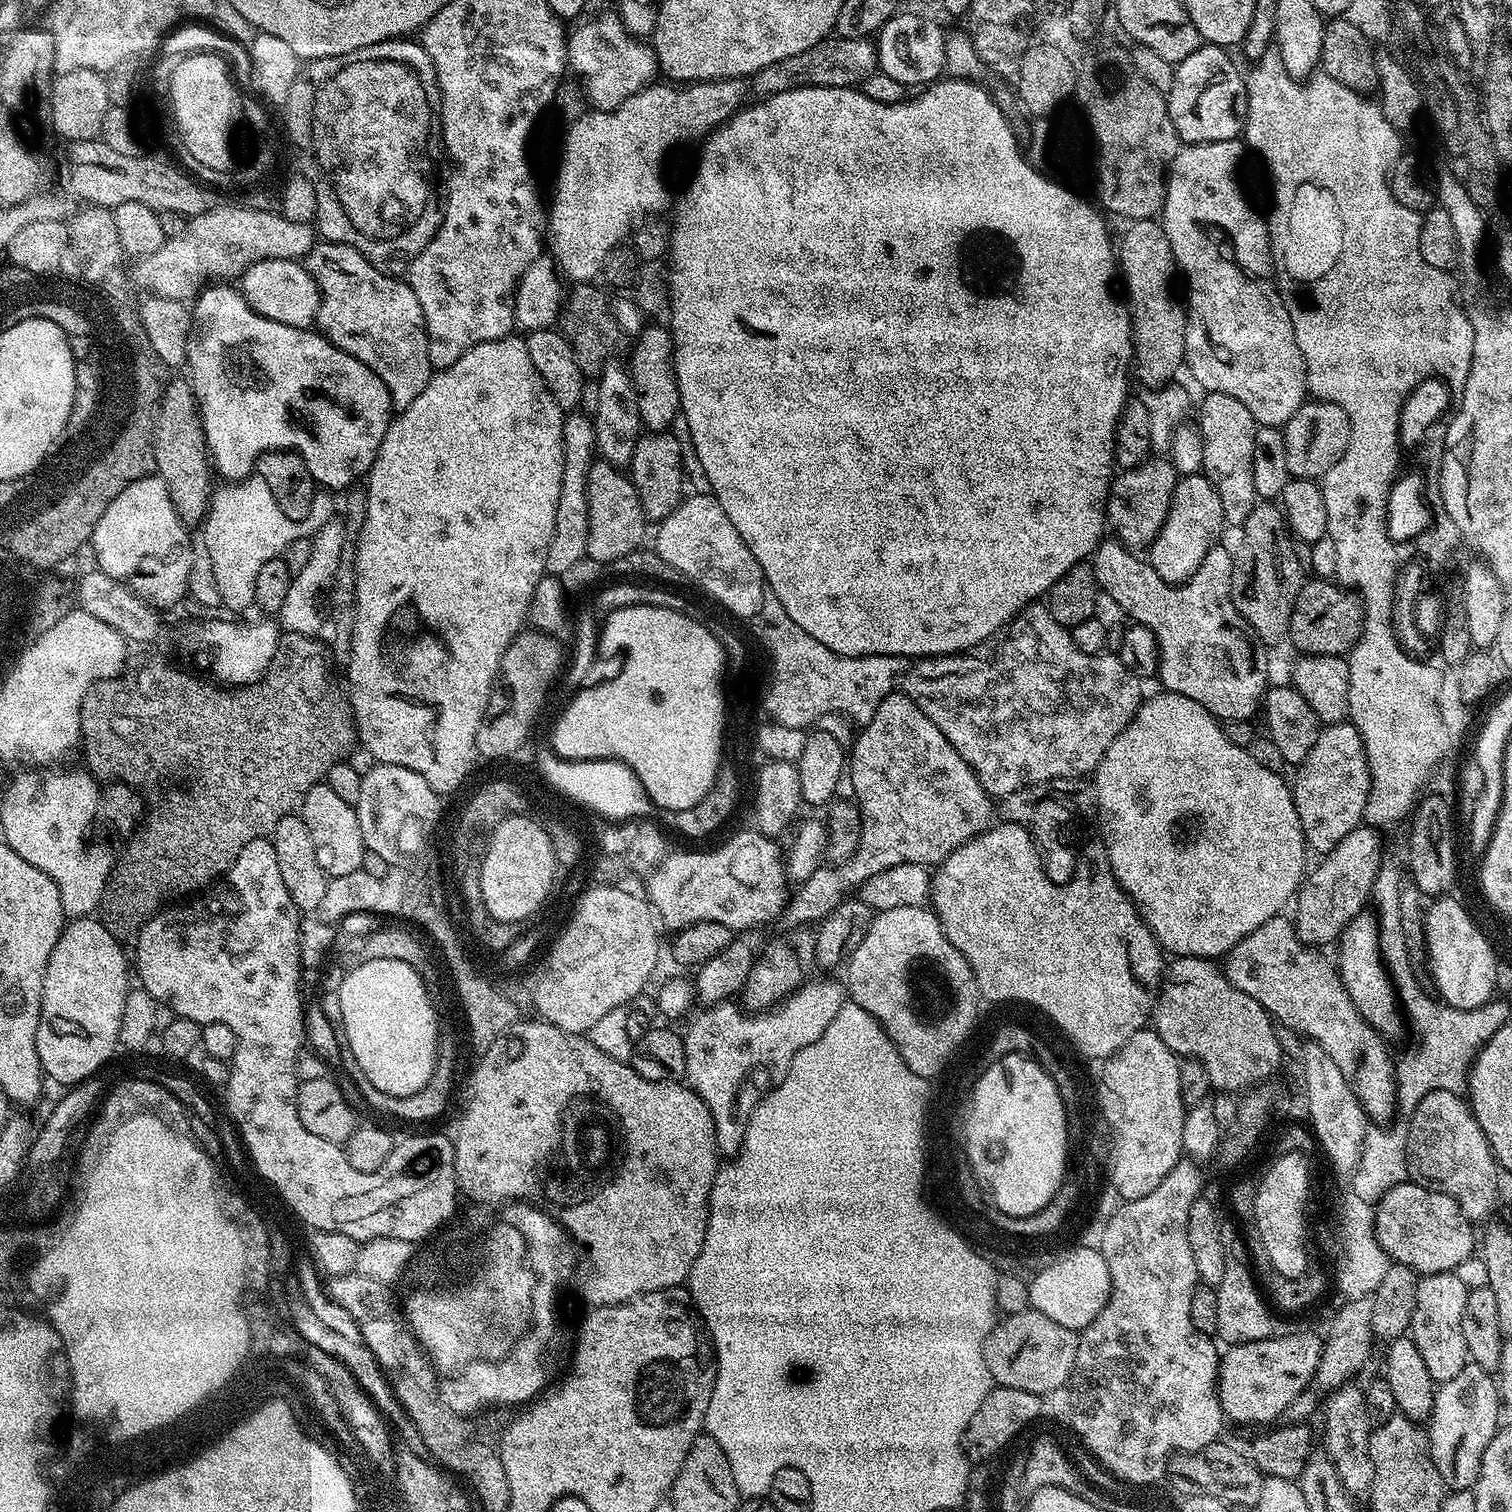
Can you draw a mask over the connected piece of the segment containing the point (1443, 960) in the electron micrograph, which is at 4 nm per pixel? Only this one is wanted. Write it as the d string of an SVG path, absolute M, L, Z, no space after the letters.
M1436 898L1427 905L1424 914L1424 947L1428 968L1436 983L1439 999L1452 1008L1470 1010L1481 1008L1493 999L1496 987L1498 957L1492 953L1492 944L1484 932L1472 921L1472 916L1456 900Z

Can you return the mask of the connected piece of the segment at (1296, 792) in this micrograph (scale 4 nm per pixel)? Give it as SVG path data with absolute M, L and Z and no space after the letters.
M1350 722L1321 727L1314 750L1306 754L1295 772L1296 781L1293 779L1290 787L1305 845L1316 854L1334 850L1334 846L1338 846L1350 830L1360 826L1364 818L1372 785L1364 740Z

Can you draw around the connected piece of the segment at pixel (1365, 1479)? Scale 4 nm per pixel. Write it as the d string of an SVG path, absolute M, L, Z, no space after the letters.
M1356 1382L1344 1384L1331 1393L1325 1401L1324 1430L1326 1445L1324 1450L1333 1461L1341 1484L1352 1496L1365 1495L1371 1491L1374 1468L1369 1458L1369 1438L1372 1423L1366 1410L1364 1388Z

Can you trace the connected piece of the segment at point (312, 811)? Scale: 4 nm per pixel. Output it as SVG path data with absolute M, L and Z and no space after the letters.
M327 782L316 784L308 791L304 803L298 809L298 815L306 822L306 830L310 830L310 838L314 838L318 866L322 866L322 870L327 872L329 877L350 875L362 869L366 849L362 838L362 826L358 826L355 807L342 802L342 798L338 798L338 794L330 790Z

